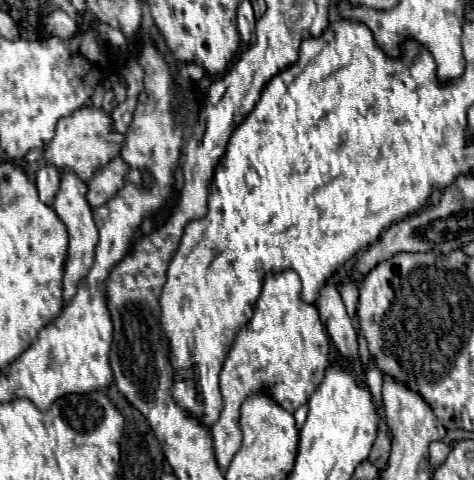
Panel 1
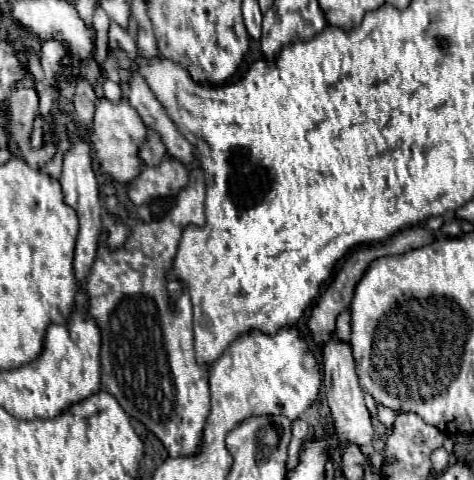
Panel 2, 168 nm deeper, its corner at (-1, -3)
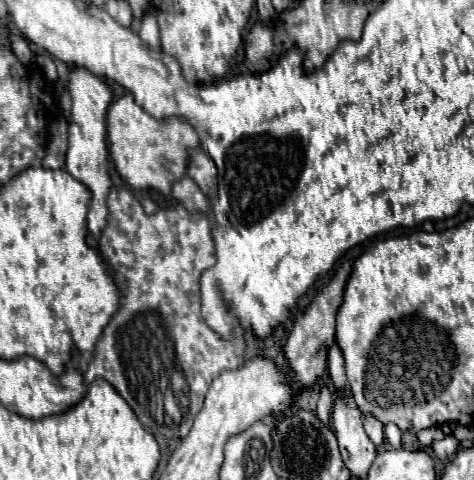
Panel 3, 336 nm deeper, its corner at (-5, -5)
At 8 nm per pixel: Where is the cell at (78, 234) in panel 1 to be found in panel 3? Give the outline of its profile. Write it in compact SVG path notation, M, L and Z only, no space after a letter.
M72 68L70 74L70 94L72 94L72 124L68 126L68 152L66 152L66 170L78 182L82 182L92 198L88 210L88 246L96 248L102 228L106 226L106 198L112 186L108 174L108 148L106 148L106 110L112 100L112 90L104 82L104 78L94 76L86 68Z

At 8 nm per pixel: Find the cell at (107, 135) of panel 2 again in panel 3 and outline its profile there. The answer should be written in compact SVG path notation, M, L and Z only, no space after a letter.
M124 94L108 108L108 146L110 160L124 182L136 190L154 188L170 194L170 186L186 174L186 148L198 148L200 140L186 120L156 120L134 102L132 94Z

